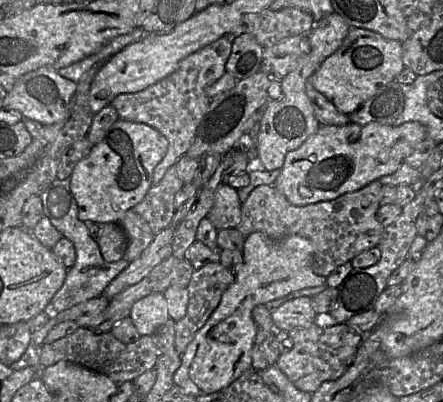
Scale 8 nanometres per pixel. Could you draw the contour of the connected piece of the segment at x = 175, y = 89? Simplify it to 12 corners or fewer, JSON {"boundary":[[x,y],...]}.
{"boundary":[[236,36],[183,59],[165,78],[119,94],[119,119],[167,139],[153,185],[186,156],[226,73]]}

